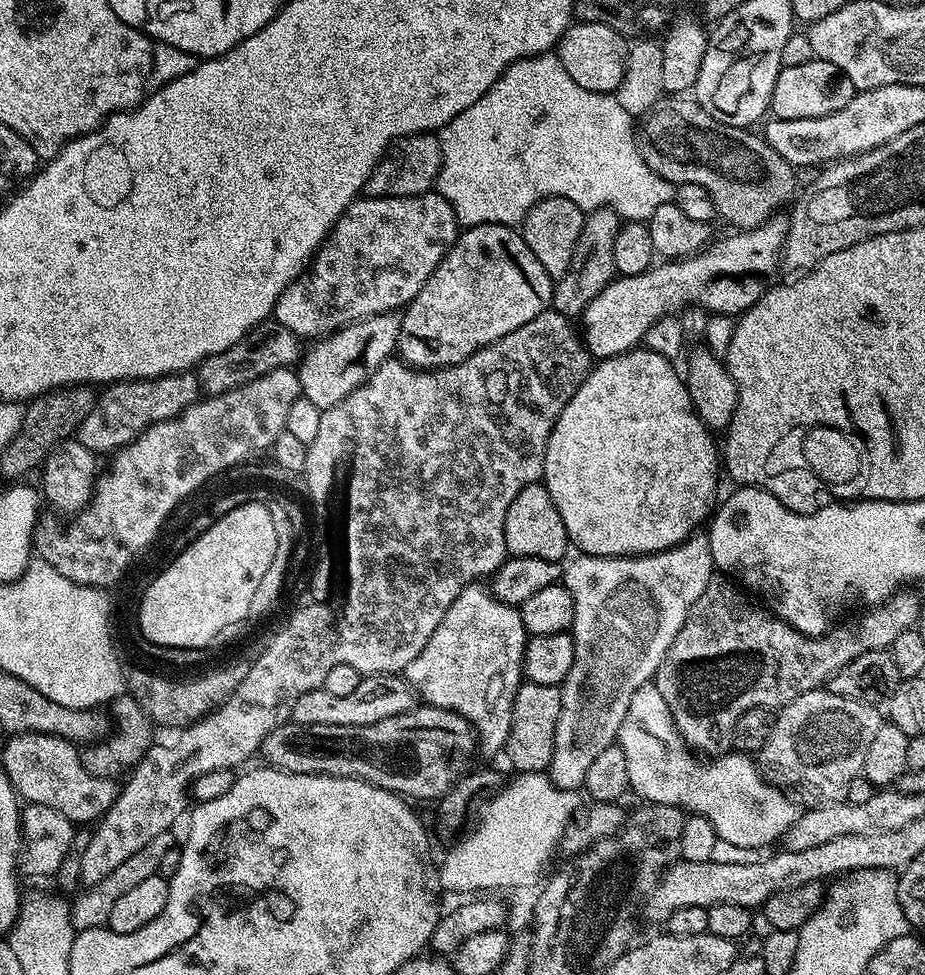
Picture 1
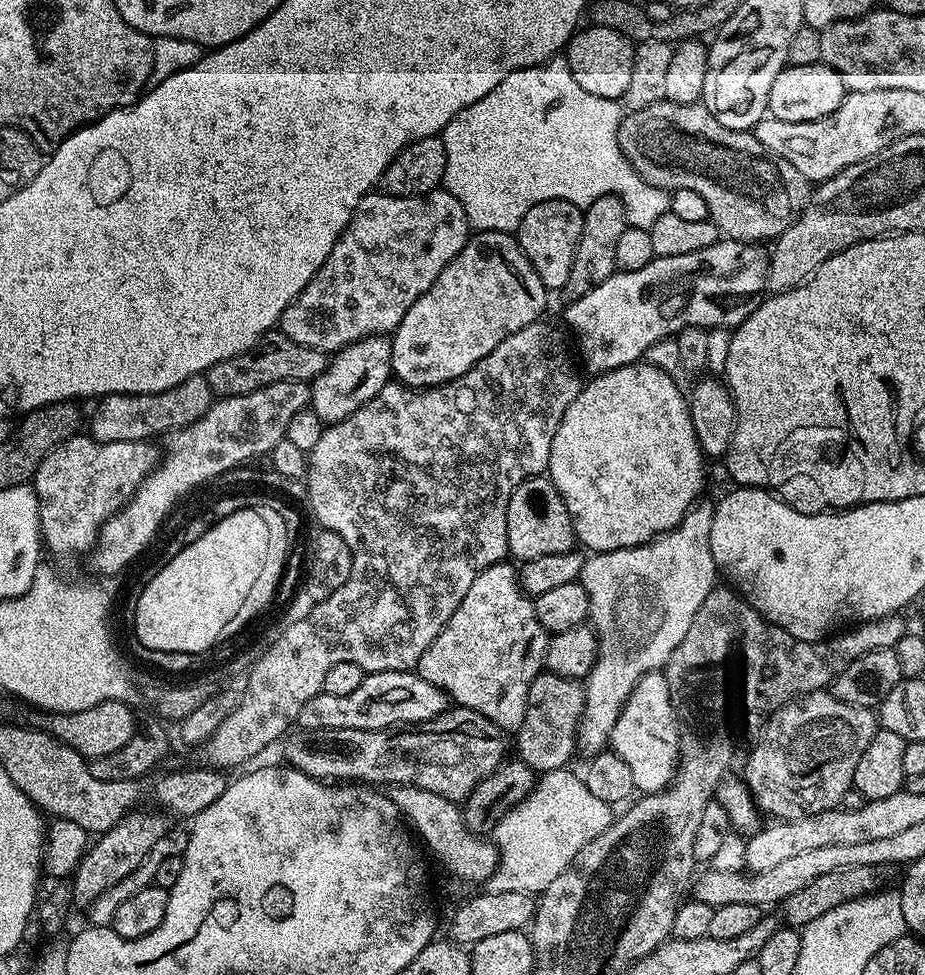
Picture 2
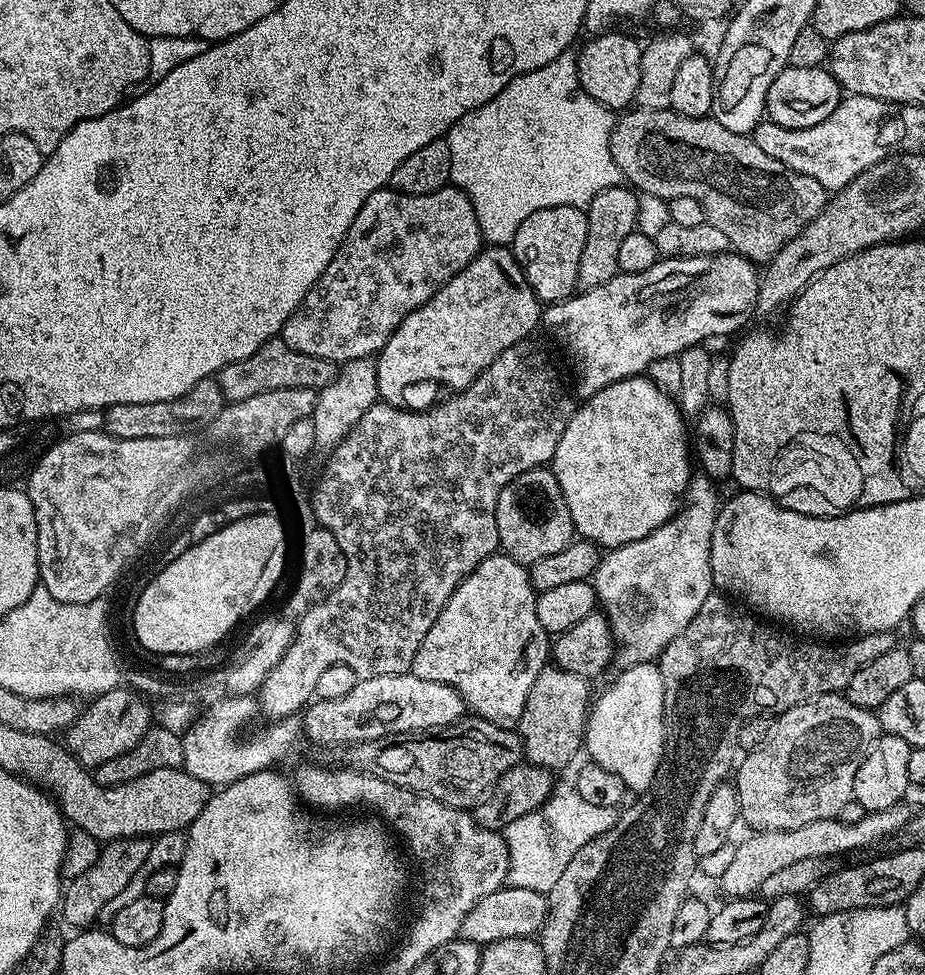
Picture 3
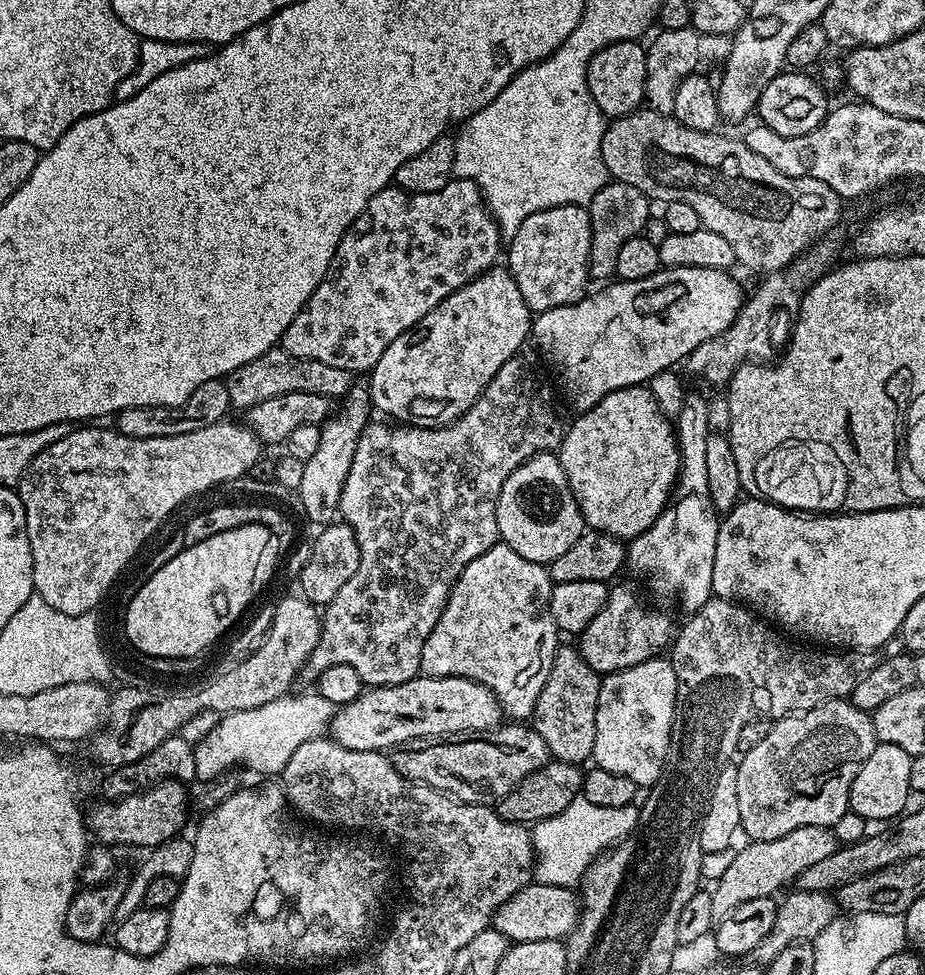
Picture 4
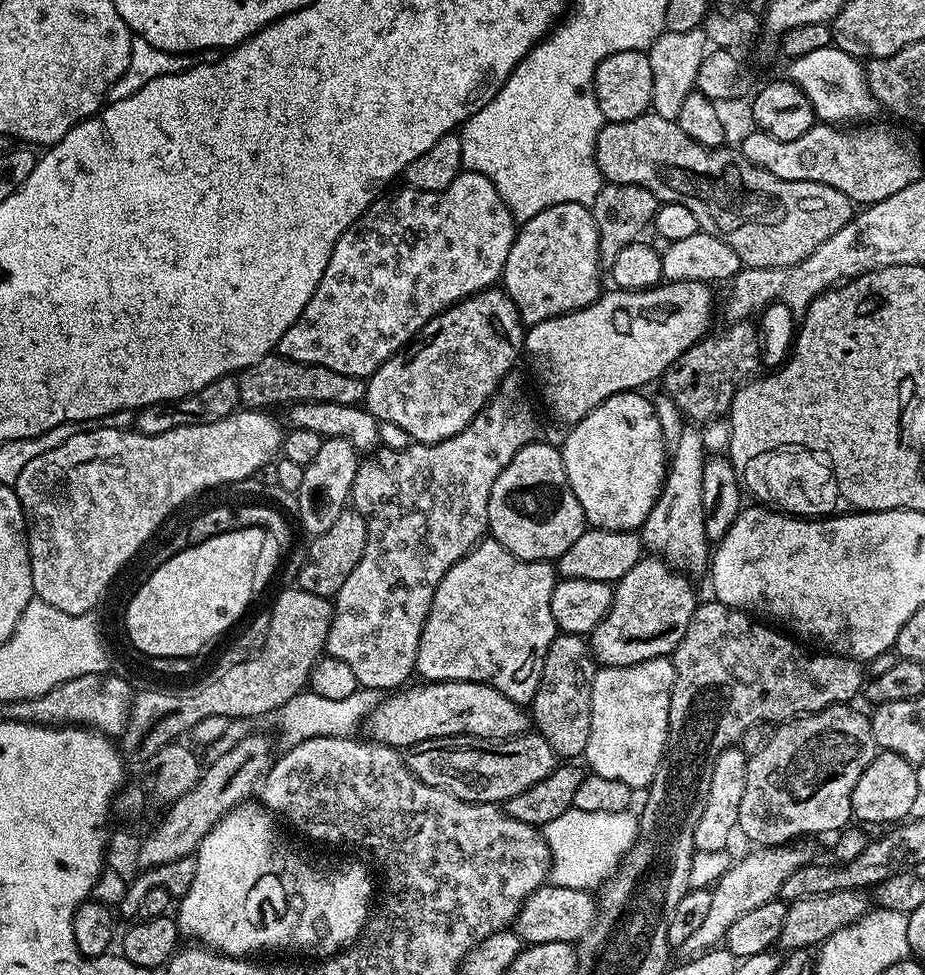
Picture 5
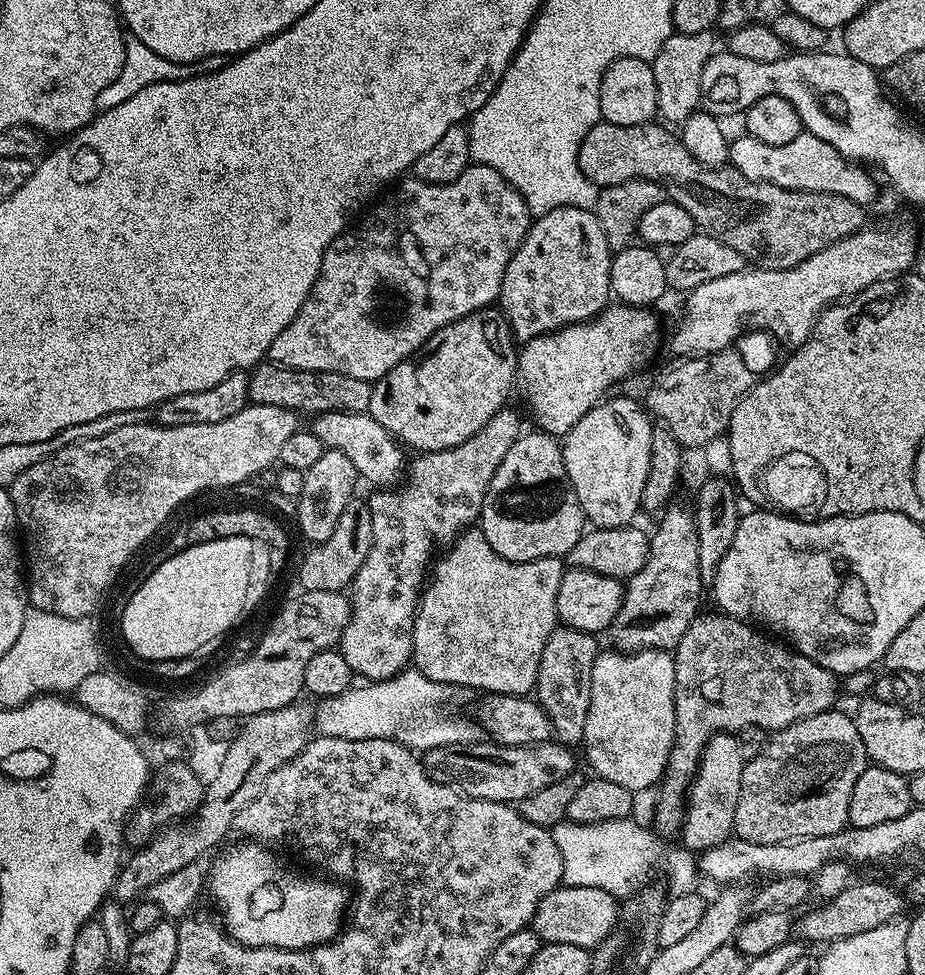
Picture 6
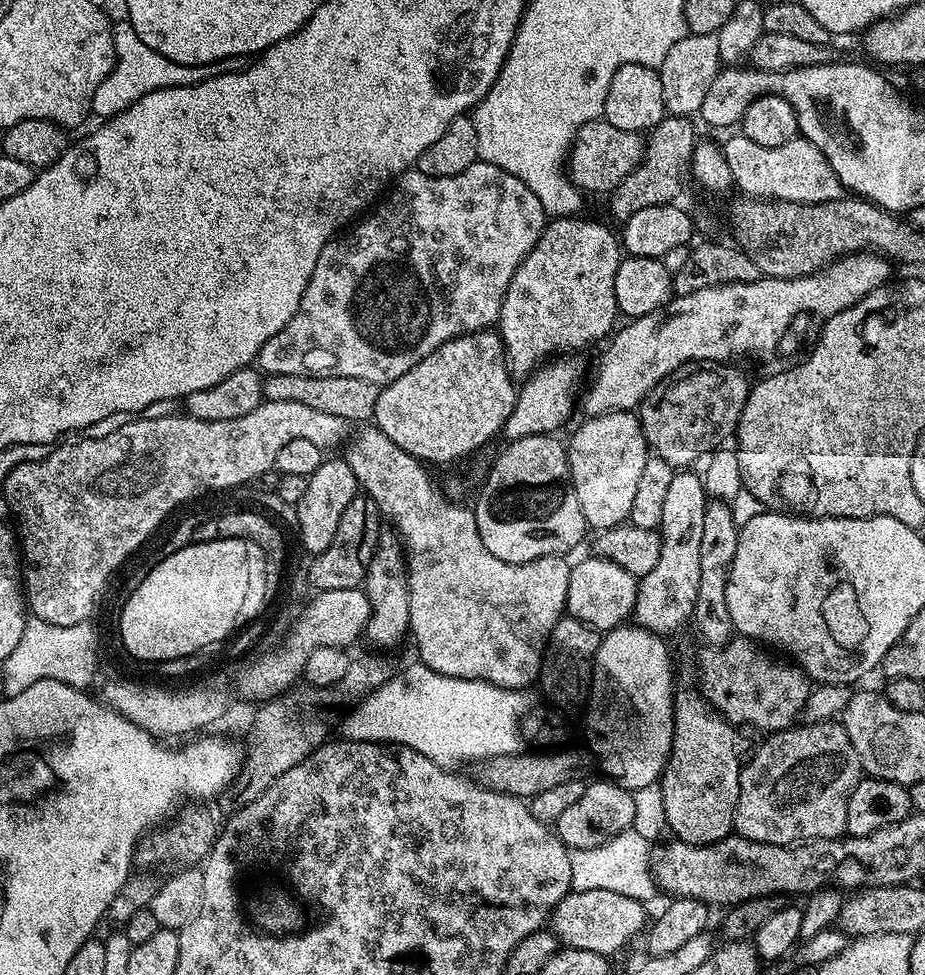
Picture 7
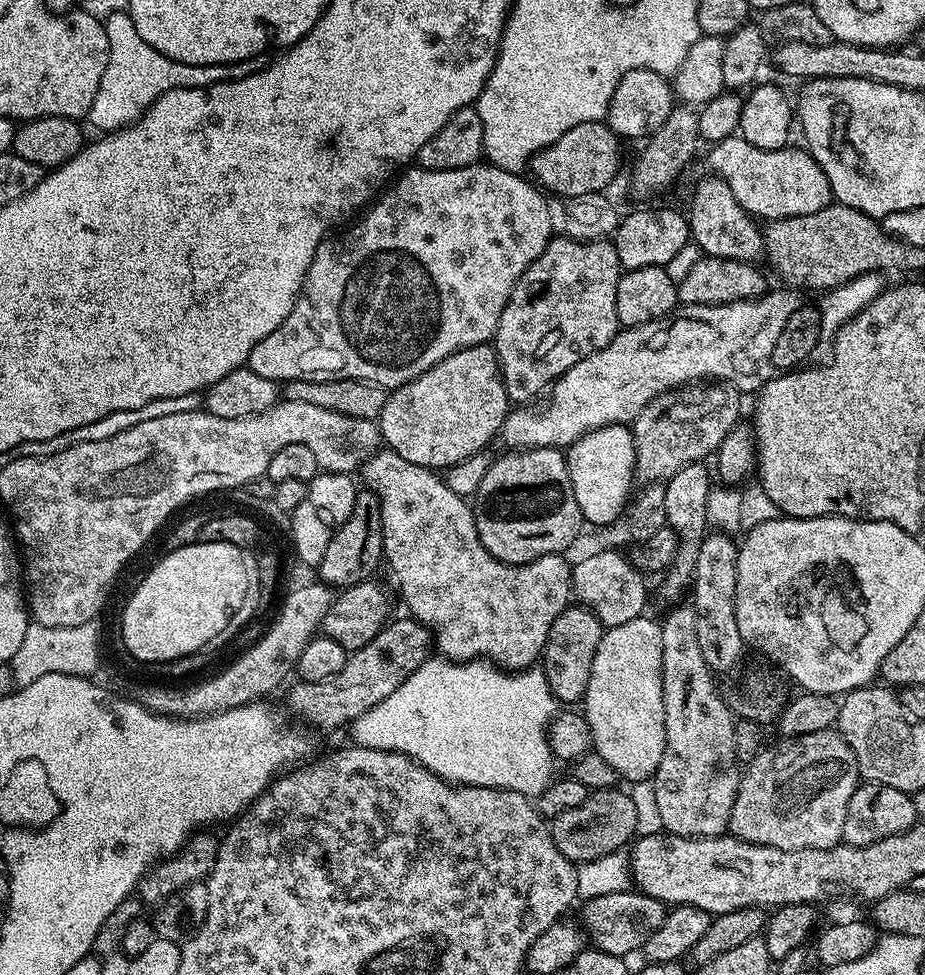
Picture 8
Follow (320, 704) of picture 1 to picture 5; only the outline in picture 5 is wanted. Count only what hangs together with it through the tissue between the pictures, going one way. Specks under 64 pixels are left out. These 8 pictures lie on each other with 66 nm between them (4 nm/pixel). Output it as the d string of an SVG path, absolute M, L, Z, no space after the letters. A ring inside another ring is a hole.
M437 680L435 682L419 682L401 690L385 695L366 721L367 735L377 744L387 744L389 748L407 750L413 744L442 738L443 736L477 736L483 740L509 740L515 736L523 736L530 728L530 712L525 705L506 698L494 686L479 684L473 680Z

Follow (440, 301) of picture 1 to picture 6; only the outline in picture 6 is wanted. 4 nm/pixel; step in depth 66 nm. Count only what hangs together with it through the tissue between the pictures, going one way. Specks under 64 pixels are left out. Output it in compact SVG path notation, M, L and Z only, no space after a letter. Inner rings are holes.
M489 306L480 312L475 312L469 316L463 316L461 320L455 320L453 324L442 326L438 331L425 342L423 348L416 353L415 356L408 357L407 360L398 362L398 366L394 366L394 370L390 370L387 374L372 385L372 393L370 394L370 406L367 413L378 422L378 426L382 426L393 436L401 445L409 444L412 448L417 448L417 453L425 452L441 452L442 450L450 450L454 446L458 446L462 442L466 442L470 438L474 438L474 434L478 434L478 430L482 430L482 426L486 426L486 422L490 422L490 418L494 418L494 414L498 414L501 408L509 403L508 395L513 395L514 385L516 383L516 357L518 355L518 341L512 335L512 328L508 324L508 319L503 312L495 307Z

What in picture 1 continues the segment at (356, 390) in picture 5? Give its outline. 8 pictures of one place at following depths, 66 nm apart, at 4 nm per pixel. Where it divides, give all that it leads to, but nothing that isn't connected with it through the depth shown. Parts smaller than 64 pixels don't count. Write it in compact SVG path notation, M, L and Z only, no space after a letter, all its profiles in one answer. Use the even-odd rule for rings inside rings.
M276 319L263 320L259 326L247 332L243 340L230 346L230 350L222 354L214 354L200 363L195 369L195 374L200 383L201 393L204 396L226 394L262 374L270 374L270 370L299 365L302 355L300 344L302 344L301 337L286 330L286 326L282 326Z

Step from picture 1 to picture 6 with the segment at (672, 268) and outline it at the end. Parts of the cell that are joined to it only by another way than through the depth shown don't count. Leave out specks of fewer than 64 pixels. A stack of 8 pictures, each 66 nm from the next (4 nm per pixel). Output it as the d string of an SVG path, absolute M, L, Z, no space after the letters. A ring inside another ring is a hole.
M613 303L599 312L594 319L584 320L581 324L571 324L559 328L556 332L548 332L527 341L519 349L516 357L515 391L520 392L528 412L537 429L547 432L549 436L563 438L595 404L599 404L613 391L612 384L632 376L652 356L660 336L660 320L653 309L635 304Z

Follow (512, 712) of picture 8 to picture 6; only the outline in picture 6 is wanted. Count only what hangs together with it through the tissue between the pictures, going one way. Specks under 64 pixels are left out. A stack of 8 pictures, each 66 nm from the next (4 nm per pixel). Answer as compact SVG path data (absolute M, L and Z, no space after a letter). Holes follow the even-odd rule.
M414 666L397 676L373 680L347 688L341 696L320 700L315 705L315 731L330 738L347 740L397 740L413 750L451 744L475 744L482 732L475 719L467 720L452 709L458 695L450 684L439 684Z

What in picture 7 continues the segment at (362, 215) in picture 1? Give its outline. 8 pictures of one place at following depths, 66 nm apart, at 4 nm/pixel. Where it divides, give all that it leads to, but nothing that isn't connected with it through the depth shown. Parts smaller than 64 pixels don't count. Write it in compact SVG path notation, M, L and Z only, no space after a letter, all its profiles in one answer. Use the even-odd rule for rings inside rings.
M481 159L475 164L466 166L462 174L454 174L446 178L422 174L418 170L404 172L395 181L391 191L375 205L375 208L376 213L373 216L365 215L359 221L360 225L357 223L355 227L348 230L353 230L353 232L345 231L343 234L337 234L329 240L326 246L322 246L322 254L318 254L314 274L310 274L310 282L306 282L306 290L302 294L302 302L298 302L298 310L294 310L294 318L290 318L290 322L286 322L286 326L282 326L282 330L278 330L278 334L274 334L274 338L270 338L266 346L262 346L258 357L258 368L261 373L268 376L306 374L307 376L366 378L366 382L374 382L381 386L402 378L406 370L418 366L422 358L438 350L447 340L453 340L456 336L464 336L468 332L491 329L499 321L504 295L510 286L510 278L514 278L514 270L518 270L522 258L530 254L530 250L544 233L546 223L546 213L542 202L538 202L538 194L534 194L534 190L530 190L526 182L514 178L514 174L506 174L506 170L493 164L487 164Z

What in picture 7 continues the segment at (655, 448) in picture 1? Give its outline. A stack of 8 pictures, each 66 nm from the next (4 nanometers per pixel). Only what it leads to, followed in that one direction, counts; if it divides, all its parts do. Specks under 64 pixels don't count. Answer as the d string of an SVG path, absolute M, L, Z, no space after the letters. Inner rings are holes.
M635 411L603 412L585 421L566 444L574 494L578 494L578 506L582 506L589 529L617 528L628 520L630 506L634 506L634 493L650 449Z

